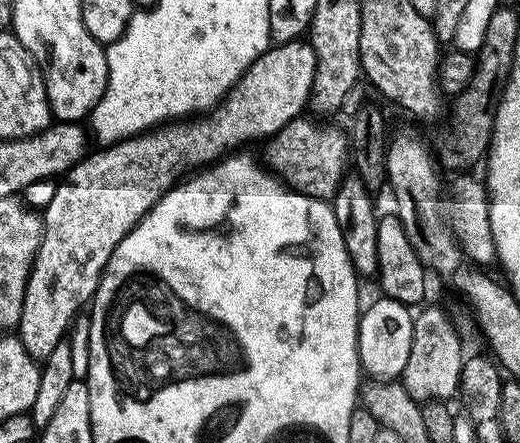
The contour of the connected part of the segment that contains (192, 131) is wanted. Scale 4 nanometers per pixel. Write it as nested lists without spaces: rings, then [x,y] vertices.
[[[295,41],[271,46],[207,117],[180,121],[175,125],[135,136],[133,139],[113,143],[105,149],[98,149],[102,151],[96,152],[95,155],[87,154],[76,166],[65,172],[66,183],[59,182],[55,186],[52,201],[44,208],[42,244],[38,247],[30,270],[22,316],[16,328],[16,334],[24,349],[35,361],[47,359],[52,349],[56,349],[56,345],[67,338],[76,316],[93,300],[94,292],[98,290],[98,283],[116,245],[124,241],[126,234],[162,200],[162,196],[171,187],[187,173],[217,163],[227,153],[241,148],[238,146],[249,139],[265,140],[274,136],[284,125],[299,118],[305,112],[302,110],[307,110],[310,95],[314,92],[317,65],[318,58],[309,42]]]

